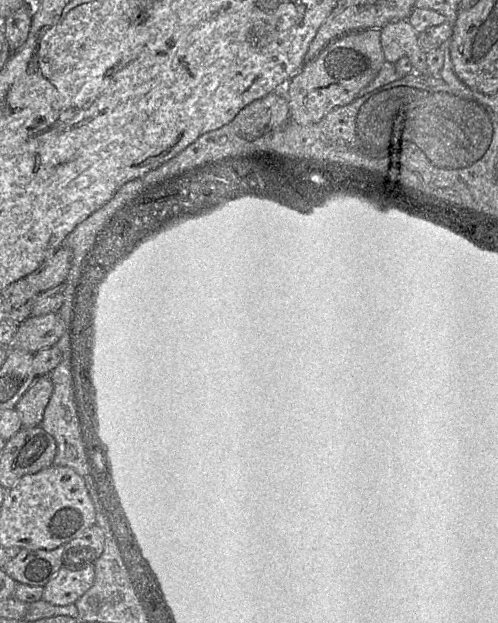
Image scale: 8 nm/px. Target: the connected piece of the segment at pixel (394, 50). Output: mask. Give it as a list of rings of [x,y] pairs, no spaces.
[[[408,19],[390,22],[381,28],[381,45],[386,62],[395,64],[406,56],[417,74],[428,74],[427,52],[420,46],[418,33]]]

